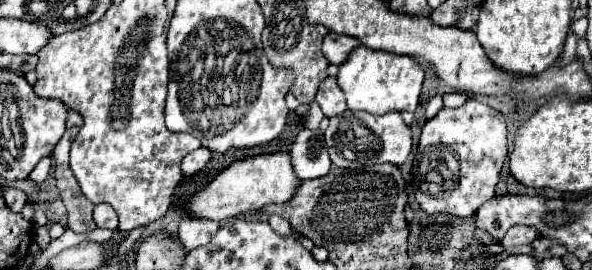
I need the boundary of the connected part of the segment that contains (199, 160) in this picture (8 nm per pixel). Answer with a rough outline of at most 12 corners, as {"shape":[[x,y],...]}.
{"shape":[[204,147],[190,151],[180,165],[184,177],[206,167],[212,153]]}

